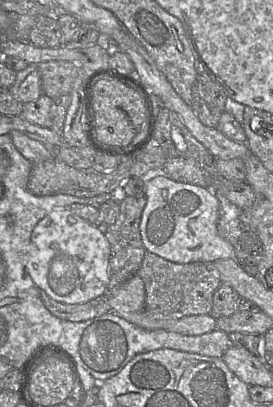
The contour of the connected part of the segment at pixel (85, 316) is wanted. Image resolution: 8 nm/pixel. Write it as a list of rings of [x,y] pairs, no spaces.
[[[41,292],[41,298],[50,313],[66,321],[81,322],[111,312],[108,294],[80,304],[58,302],[44,292]]]

